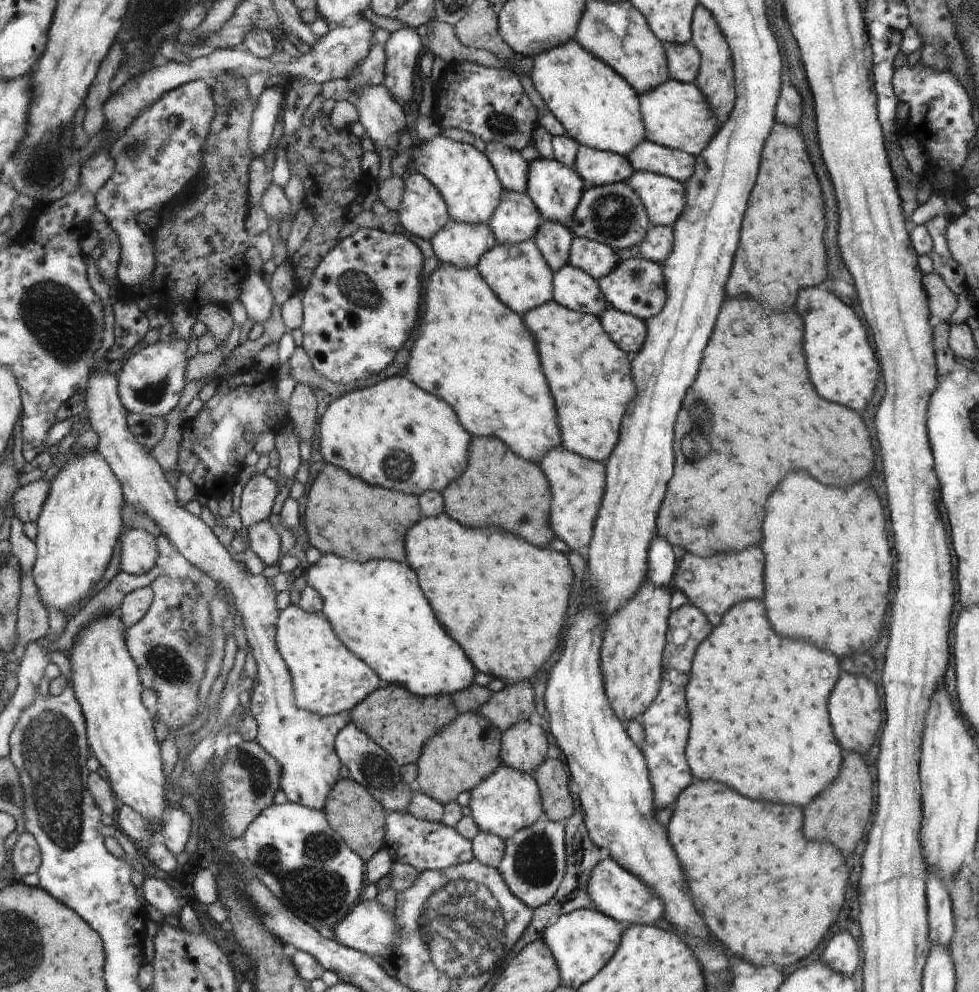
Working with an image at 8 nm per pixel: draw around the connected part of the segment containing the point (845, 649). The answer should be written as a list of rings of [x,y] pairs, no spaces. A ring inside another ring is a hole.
[[[804,470],[790,474],[780,484],[780,490],[776,490],[772,498],[768,498],[768,522],[764,522],[762,546],[764,546],[764,554],[768,554],[768,594],[764,594],[764,602],[768,602],[768,618],[772,618],[772,626],[776,626],[780,634],[792,640],[816,642],[816,646],[828,646],[828,650],[836,650],[836,656],[852,656],[858,652],[866,652],[874,646],[876,638],[884,628],[884,614],[888,608],[888,592],[890,592],[890,580],[892,580],[892,550],[888,542],[884,508],[868,482],[858,482],[850,488],[832,488],[832,486],[822,486]]]

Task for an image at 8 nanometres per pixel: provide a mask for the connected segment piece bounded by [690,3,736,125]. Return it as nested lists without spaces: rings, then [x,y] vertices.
[[[698,3],[694,9],[691,31],[690,44],[694,45],[702,55],[702,68],[700,68],[699,76],[695,82],[711,102],[711,108],[715,111],[717,121],[721,125],[729,117],[736,100],[731,50],[719,23],[716,22],[715,15],[707,7],[702,6],[702,3]]]

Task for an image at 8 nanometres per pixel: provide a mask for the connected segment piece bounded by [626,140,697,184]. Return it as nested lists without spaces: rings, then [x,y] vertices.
[[[644,140],[626,158],[631,161],[635,171],[648,171],[664,175],[685,183],[695,172],[696,156],[687,151],[662,146],[659,143]]]

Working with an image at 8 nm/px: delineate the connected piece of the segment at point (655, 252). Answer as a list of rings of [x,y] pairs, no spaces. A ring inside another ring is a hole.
[[[652,225],[644,242],[639,244],[645,259],[664,264],[674,249],[675,235],[672,226]]]

